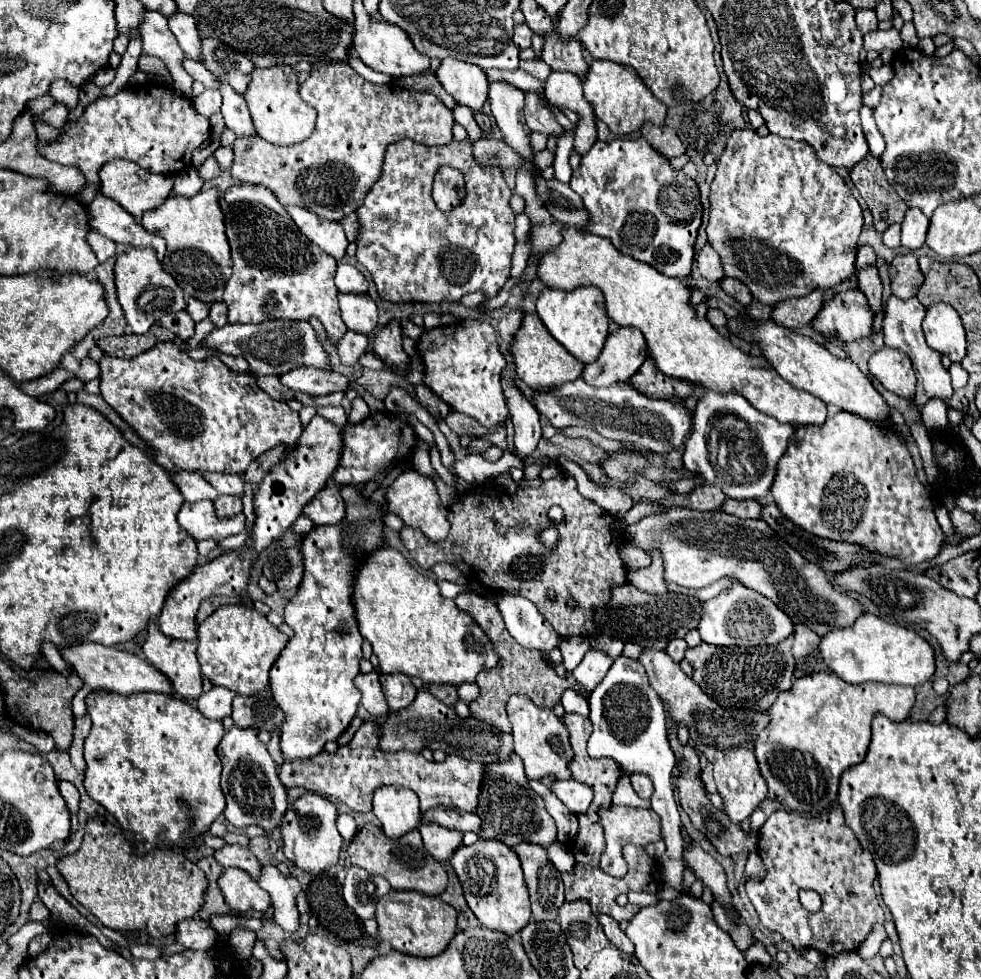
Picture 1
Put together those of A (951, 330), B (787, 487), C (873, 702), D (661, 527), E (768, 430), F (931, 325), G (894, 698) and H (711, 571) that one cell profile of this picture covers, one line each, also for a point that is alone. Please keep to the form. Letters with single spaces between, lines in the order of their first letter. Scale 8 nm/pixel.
A F
B
C G
D H
E

